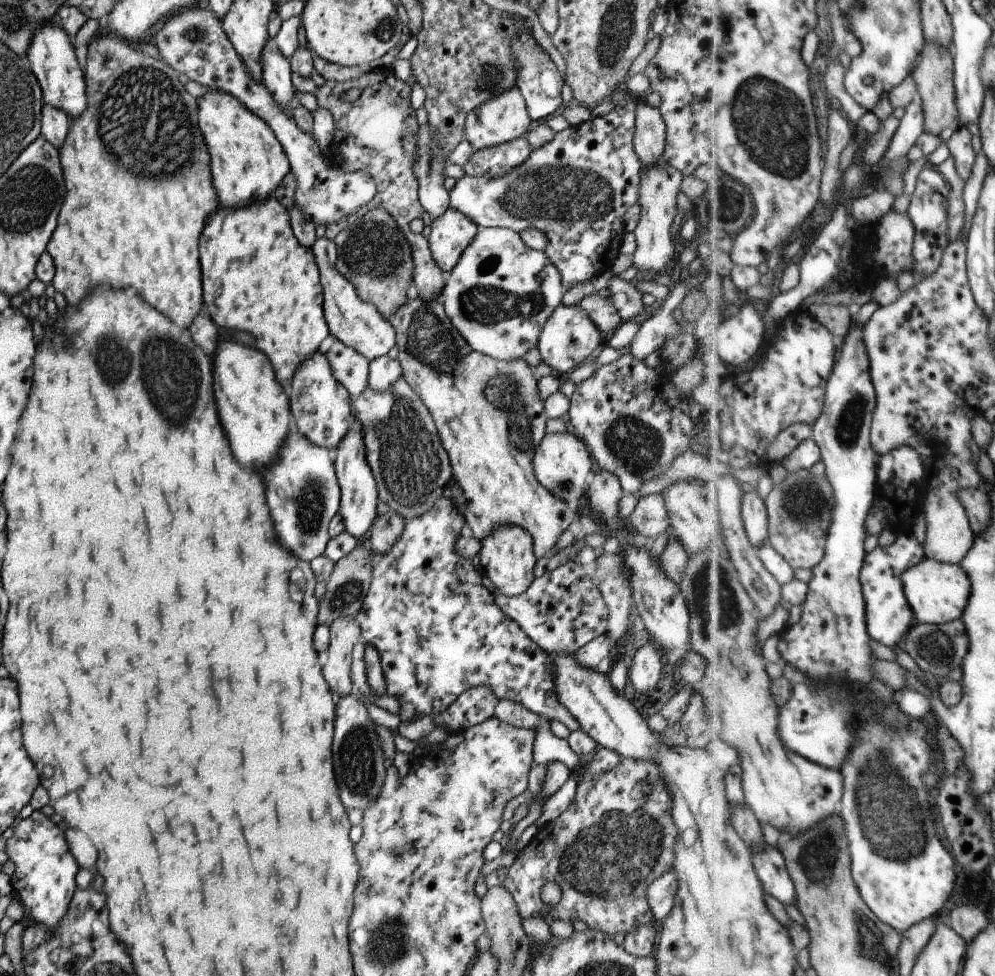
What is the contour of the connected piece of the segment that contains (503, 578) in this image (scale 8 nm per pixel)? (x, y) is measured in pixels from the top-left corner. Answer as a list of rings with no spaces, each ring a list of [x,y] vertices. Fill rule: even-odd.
[[[504,524],[498,530],[494,530],[490,536],[481,540],[480,562],[483,565],[483,574],[490,578],[490,582],[496,586],[495,594],[504,596],[518,596],[528,590],[534,578],[534,566],[537,558],[534,554],[534,542],[530,532],[516,526],[516,524]]]

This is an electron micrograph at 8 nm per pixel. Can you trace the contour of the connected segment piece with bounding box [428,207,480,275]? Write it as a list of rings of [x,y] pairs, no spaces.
[[[452,207],[446,209],[442,216],[433,218],[429,246],[434,262],[445,275],[454,268],[479,229],[474,221]]]

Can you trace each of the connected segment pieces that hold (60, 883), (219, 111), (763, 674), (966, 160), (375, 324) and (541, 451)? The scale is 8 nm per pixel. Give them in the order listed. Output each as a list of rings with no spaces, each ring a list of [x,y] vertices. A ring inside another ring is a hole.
[[[34,811],[14,828],[14,834],[6,840],[5,846],[8,858],[16,865],[11,884],[24,906],[21,921],[25,926],[38,922],[49,934],[58,928],[64,918],[70,900],[78,888],[76,876],[82,869],[82,865],[70,852],[65,832],[60,830],[62,826],[64,824],[60,824],[56,818],[48,817],[42,811]]]
[[[211,89],[198,98],[198,124],[210,153],[210,172],[219,204],[226,208],[244,208],[258,200],[268,200],[280,186],[291,164],[269,124],[250,112],[232,94]]]
[[[727,547],[706,548],[700,554],[690,554],[684,566],[679,589],[690,614],[690,648],[706,662],[706,672],[697,689],[705,701],[706,712],[715,726],[716,733],[727,743],[737,742],[738,752],[742,755],[741,769],[744,772],[748,804],[754,808],[763,825],[776,827],[782,835],[796,836],[818,826],[826,818],[840,811],[846,794],[846,776],[842,771],[822,766],[790,750],[782,740],[782,707],[774,696],[774,678],[770,676],[768,661],[762,654],[764,644],[758,638],[758,628],[762,620],[754,616],[758,604],[746,590],[731,551]]]
[[[960,124],[947,142],[955,159],[957,172],[964,181],[972,178],[974,164],[976,164],[976,158],[978,158],[972,140],[974,140],[974,135],[968,130],[968,126]]]
[[[320,231],[316,242],[312,245],[316,264],[319,268],[319,281],[323,294],[323,311],[329,328],[329,334],[335,336],[342,344],[356,350],[366,360],[386,356],[395,345],[395,330],[386,318],[378,312],[378,308],[370,302],[364,302],[355,286],[336,270],[338,246],[334,240],[328,239]]]
[[[571,429],[567,432],[547,432],[534,452],[532,464],[536,480],[549,490],[552,496],[570,504],[576,504],[586,492],[590,476],[595,469],[589,449],[572,433]]]

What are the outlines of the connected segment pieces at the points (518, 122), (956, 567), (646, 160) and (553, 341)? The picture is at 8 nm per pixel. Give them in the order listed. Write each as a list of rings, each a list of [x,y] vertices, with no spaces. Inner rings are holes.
[[[512,86],[510,90],[502,92],[500,96],[494,96],[492,100],[486,101],[486,104],[480,104],[468,113],[464,138],[472,144],[475,151],[482,150],[482,148],[498,146],[498,144],[504,144],[524,136],[524,132],[530,128],[530,122],[532,119],[528,114],[524,97],[520,94],[518,87]]]
[[[927,558],[904,574],[908,600],[920,623],[944,624],[962,619],[973,598],[973,580],[961,564],[943,563]]]
[[[643,97],[635,102],[634,150],[641,160],[641,166],[654,166],[664,159],[666,127],[658,107],[650,105]]]
[[[560,302],[546,320],[540,336],[538,336],[537,348],[544,361],[552,370],[556,370],[560,378],[565,378],[575,368],[588,361],[588,356],[596,351],[598,346],[605,343],[600,330],[596,328],[596,324],[590,320],[590,316],[586,314],[583,307],[579,304],[574,306],[566,306]]]

